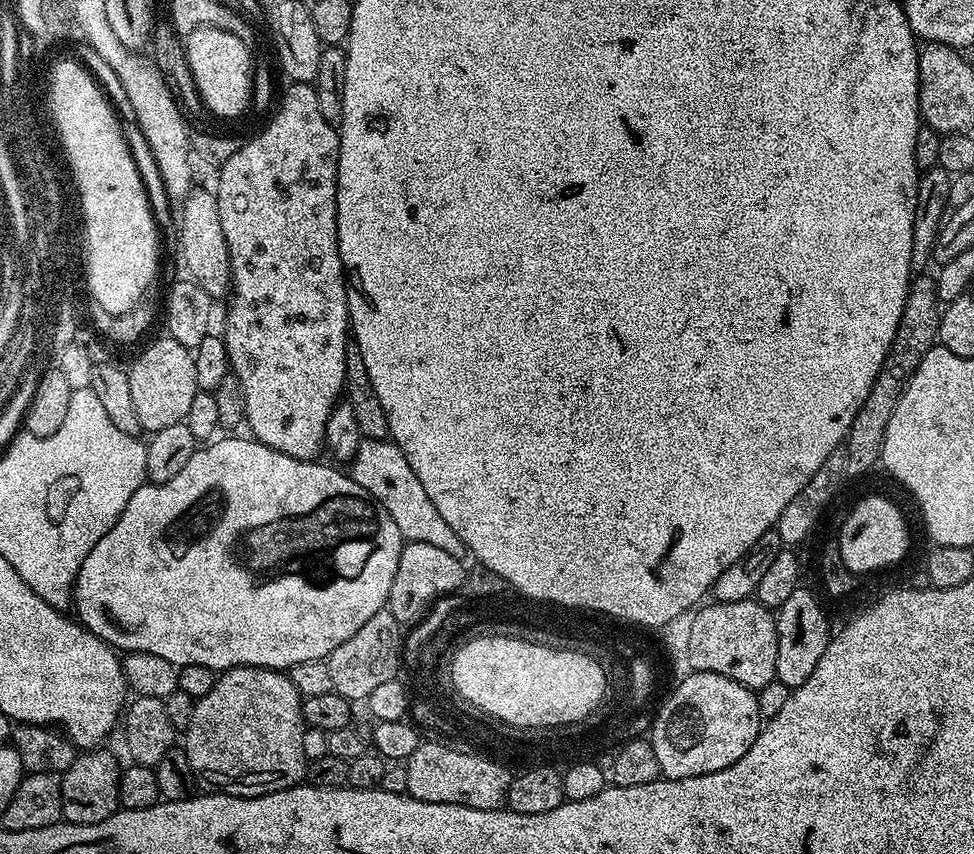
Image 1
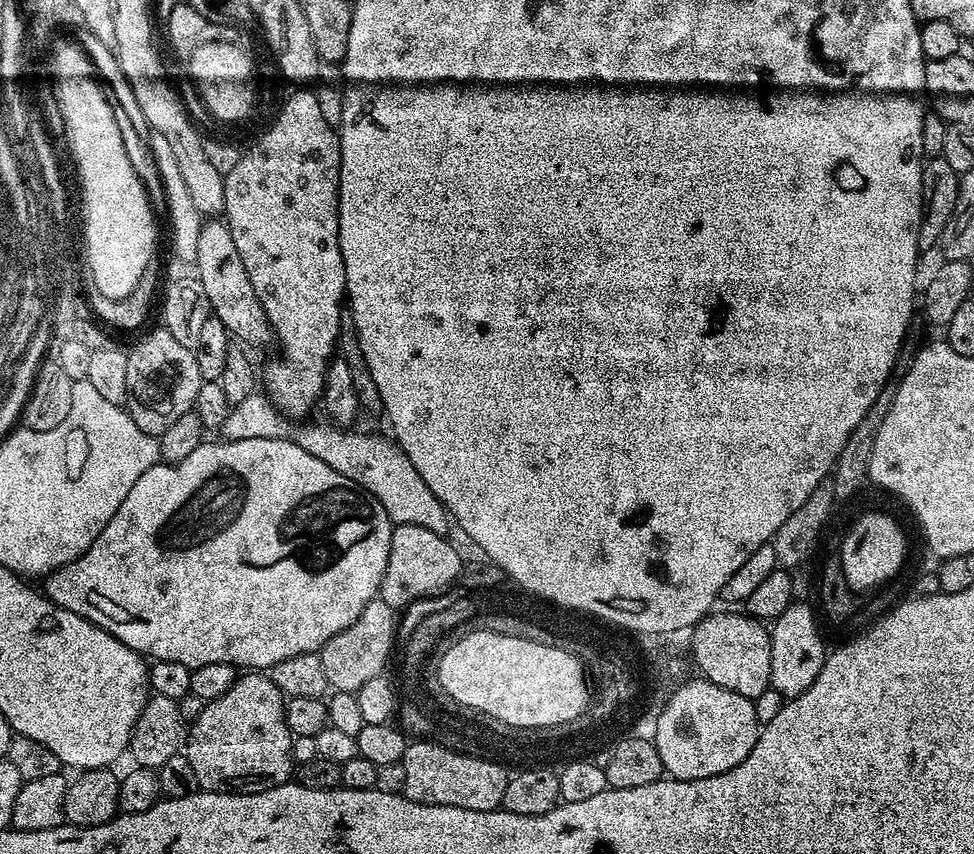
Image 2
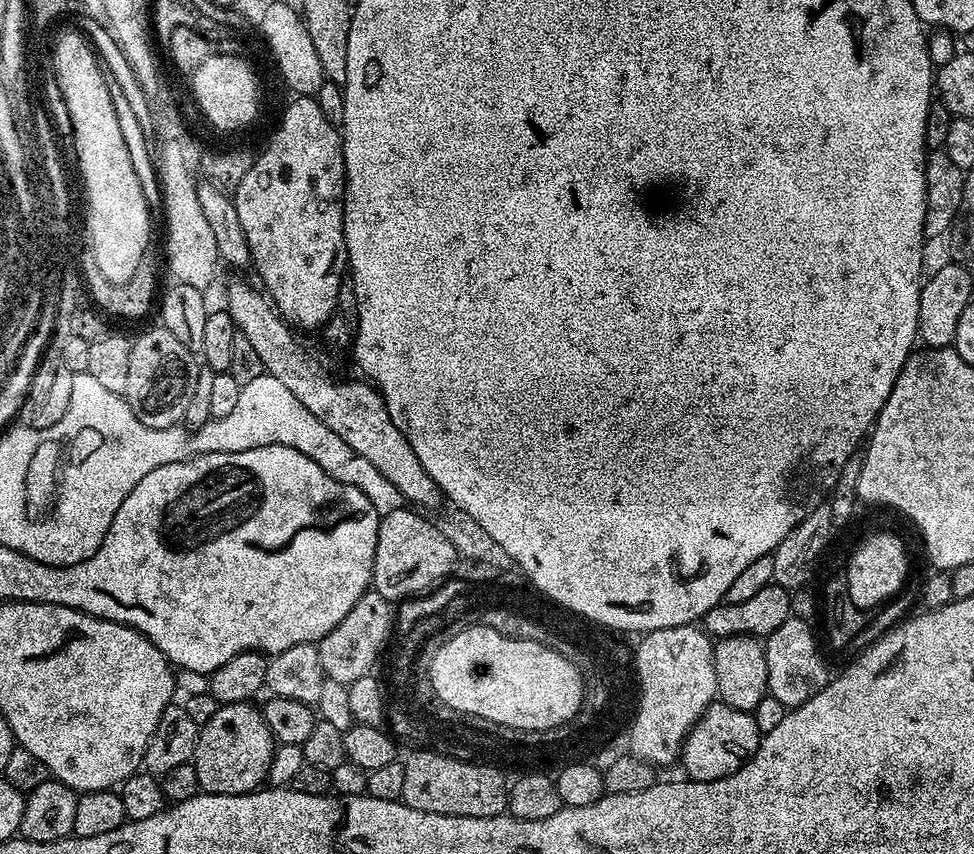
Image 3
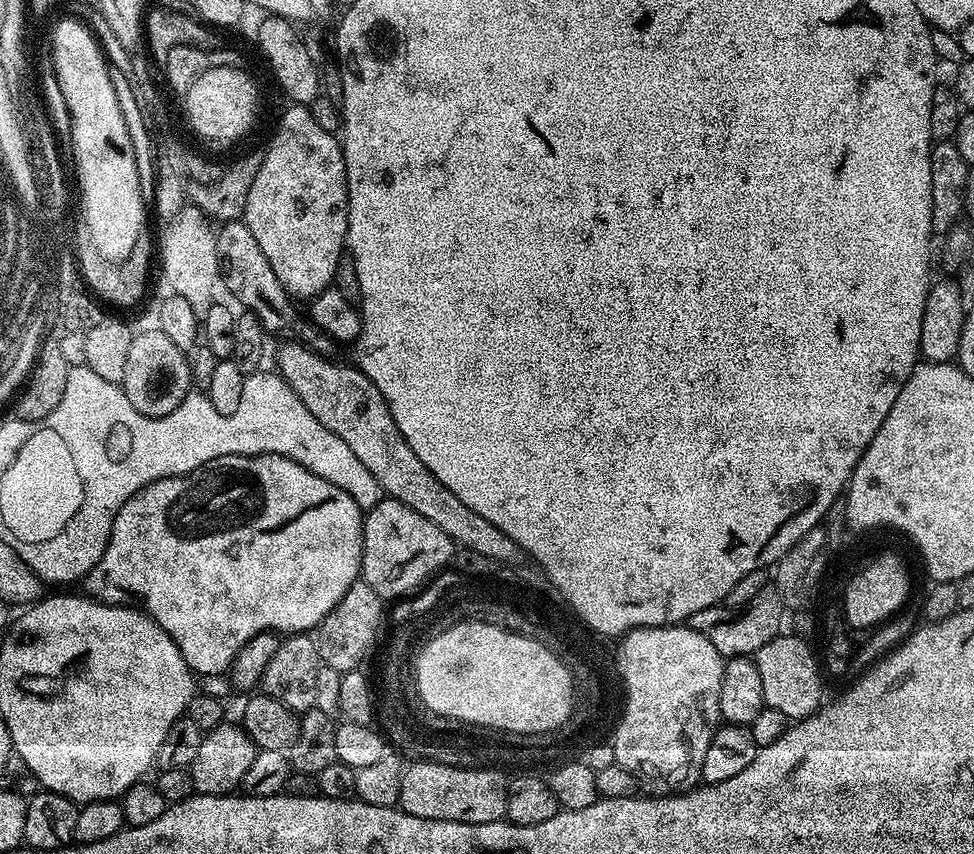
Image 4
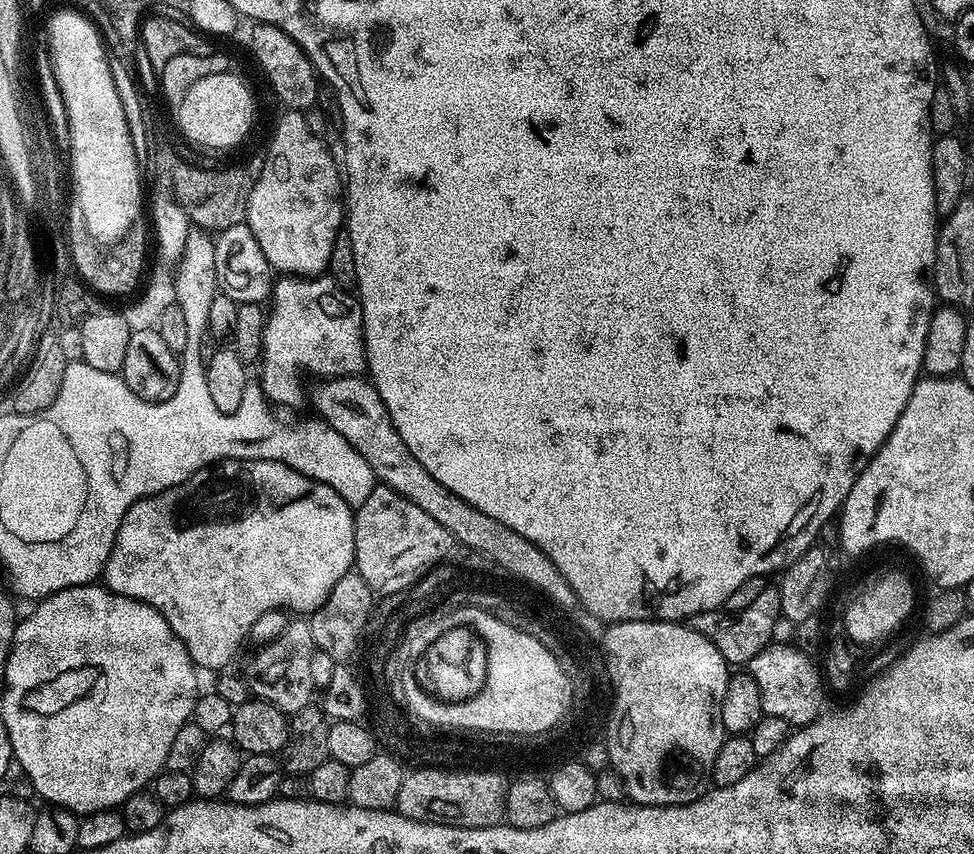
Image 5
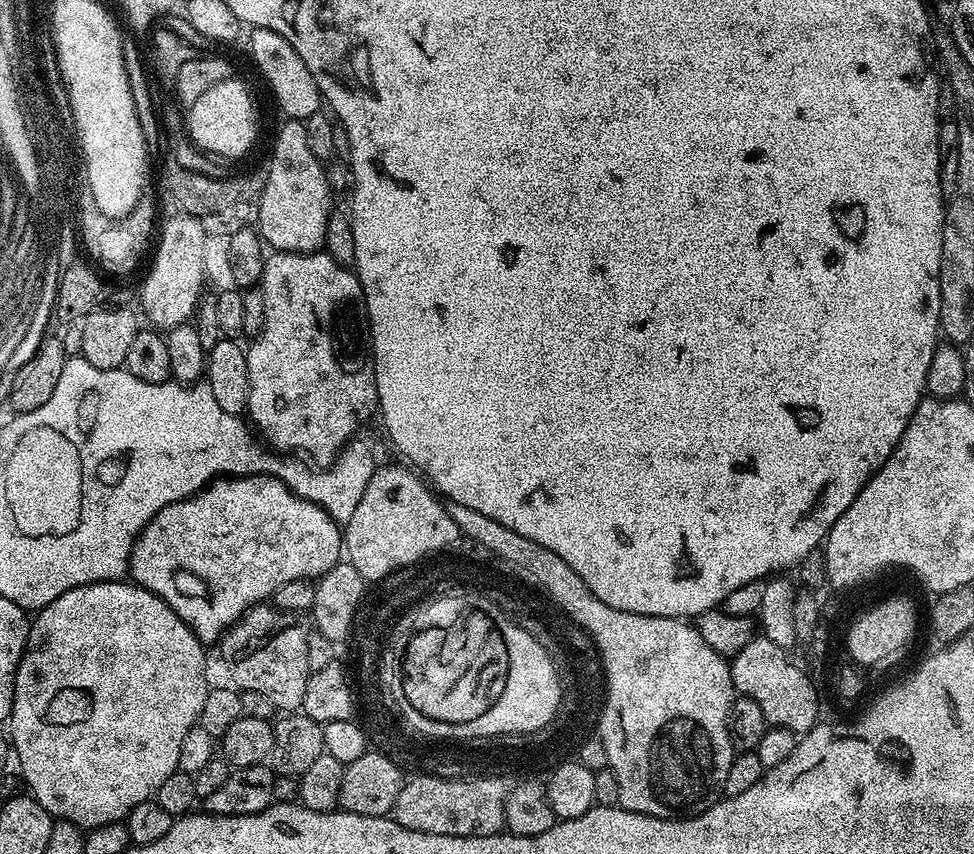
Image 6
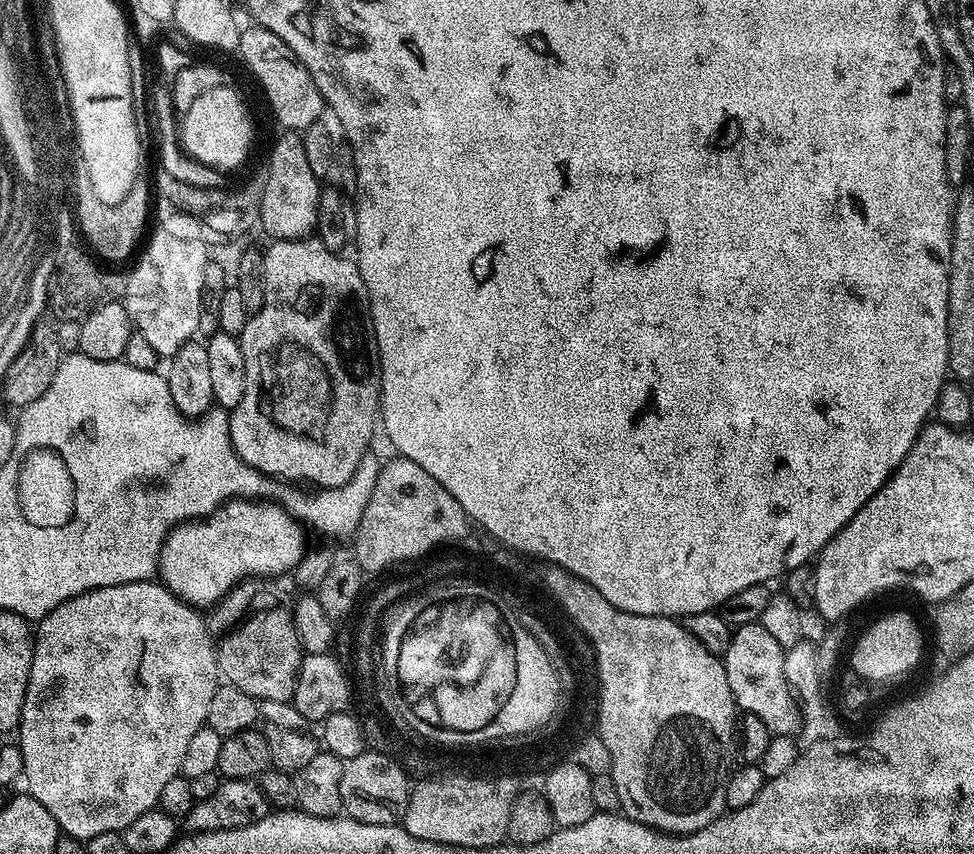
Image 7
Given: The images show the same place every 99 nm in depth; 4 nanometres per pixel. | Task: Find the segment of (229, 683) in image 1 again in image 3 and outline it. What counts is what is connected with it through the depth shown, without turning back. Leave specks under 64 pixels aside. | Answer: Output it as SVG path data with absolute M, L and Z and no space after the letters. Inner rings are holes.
M255 703L221 704L210 722L199 725L194 763L200 791L213 796L237 796L257 791L267 781L276 741Z

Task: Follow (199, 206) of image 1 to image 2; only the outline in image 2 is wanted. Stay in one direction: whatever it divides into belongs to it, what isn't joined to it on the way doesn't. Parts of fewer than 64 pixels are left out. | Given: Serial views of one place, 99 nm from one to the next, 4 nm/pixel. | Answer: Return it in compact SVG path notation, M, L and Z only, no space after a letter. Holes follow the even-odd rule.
M212 218L202 224L194 268L209 298L211 315L220 319L229 337L236 339L237 336L241 345L253 344L256 348L273 343L272 323L266 318L266 310L262 310L262 302L258 302L258 294L254 294L254 286L250 286L250 274L246 274L246 266L242 266L242 258L238 258L238 246L234 246L227 223Z

